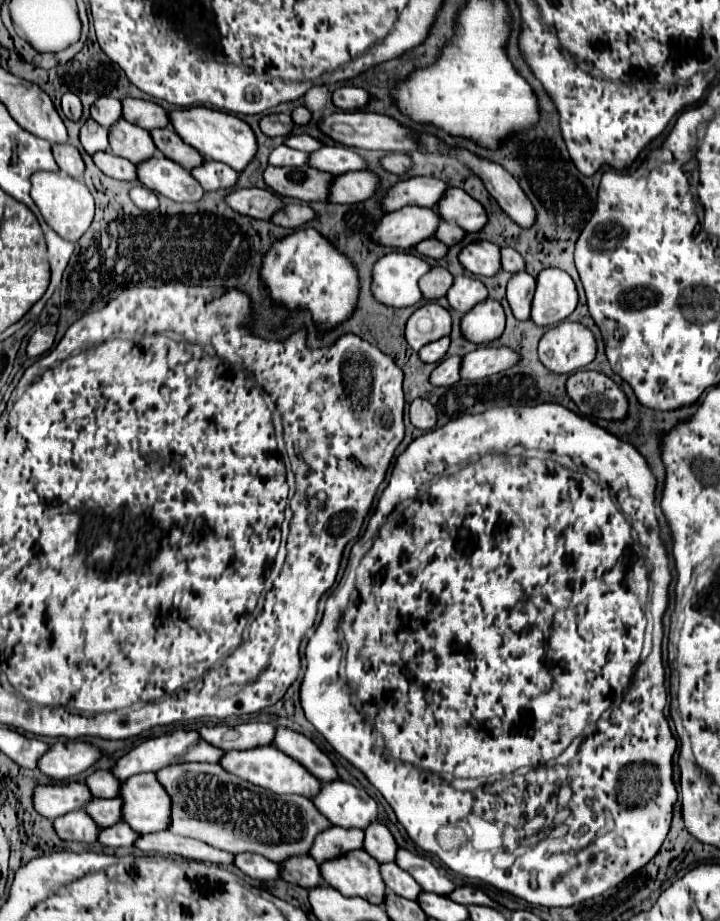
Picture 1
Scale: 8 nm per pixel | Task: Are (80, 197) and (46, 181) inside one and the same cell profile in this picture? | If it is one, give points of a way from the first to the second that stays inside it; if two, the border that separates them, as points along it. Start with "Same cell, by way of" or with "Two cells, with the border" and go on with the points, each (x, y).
Same cell, by way of (63, 188)

